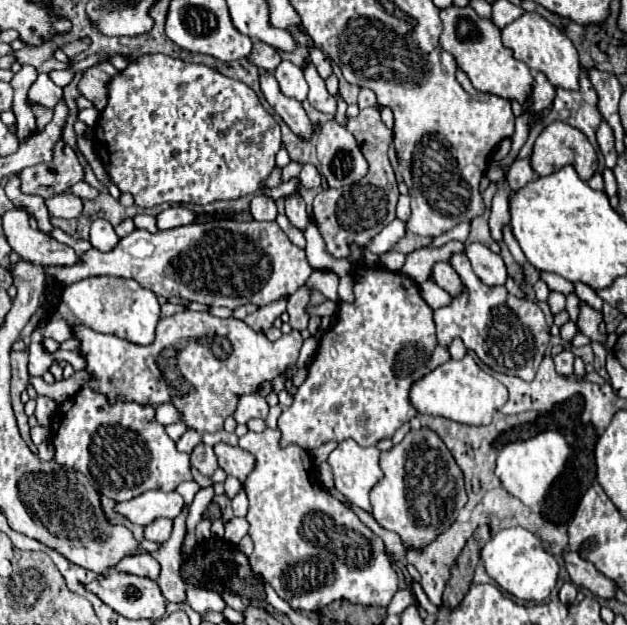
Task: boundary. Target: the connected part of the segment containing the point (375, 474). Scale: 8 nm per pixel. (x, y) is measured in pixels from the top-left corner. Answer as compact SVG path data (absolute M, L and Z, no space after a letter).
M346 439L328 455L328 463L334 471L336 489L348 497L354 505L370 513L368 491L382 479L376 447L360 447L356 441Z

